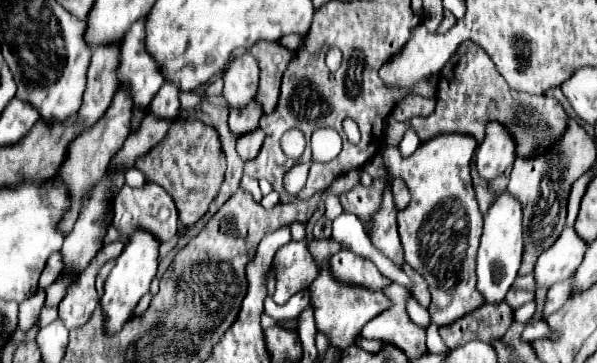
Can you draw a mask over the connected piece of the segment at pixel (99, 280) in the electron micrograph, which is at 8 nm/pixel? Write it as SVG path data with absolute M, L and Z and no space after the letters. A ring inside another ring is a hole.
M115 260L108 261L99 271L96 278L96 289L98 293L98 297L101 298L103 295L103 286L106 278L110 274L111 270L115 266Z

